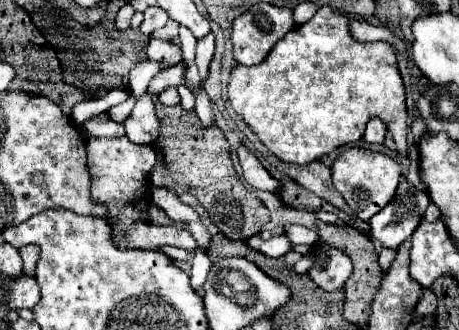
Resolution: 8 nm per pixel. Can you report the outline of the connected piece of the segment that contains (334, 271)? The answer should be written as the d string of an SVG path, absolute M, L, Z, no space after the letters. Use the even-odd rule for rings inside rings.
M315 243L313 251L311 251L311 259L315 261L315 267L309 271L309 275L323 291L343 289L345 281L349 279L349 275L353 271L349 257L341 255L341 251L333 249L333 247Z

